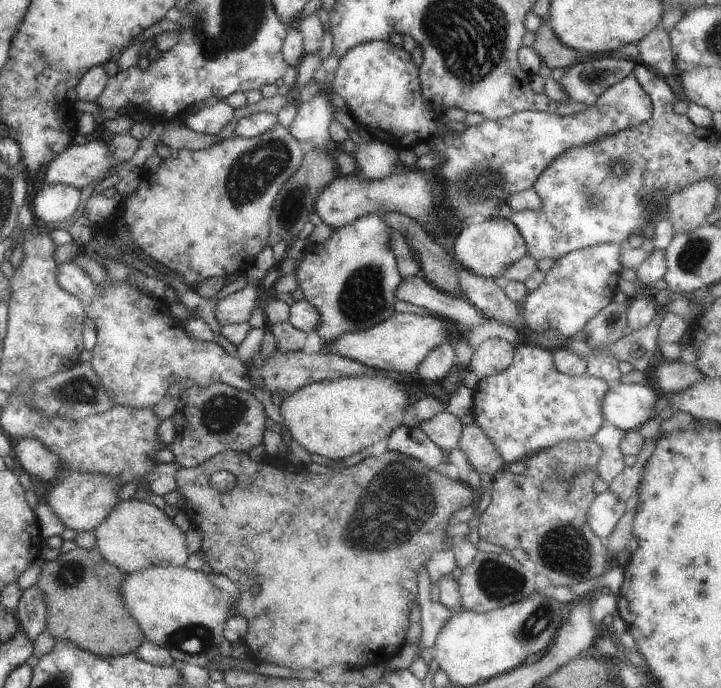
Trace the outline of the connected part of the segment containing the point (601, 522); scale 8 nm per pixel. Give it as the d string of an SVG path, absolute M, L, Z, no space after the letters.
M612 491L596 494L588 508L588 526L596 536L606 540L616 528L616 523L622 518L625 510L626 501L618 498Z

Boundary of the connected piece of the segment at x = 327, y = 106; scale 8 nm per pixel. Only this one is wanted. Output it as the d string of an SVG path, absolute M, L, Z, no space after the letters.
M326 88L314 98L297 104L297 115L288 126L298 144L309 148L324 148L331 140L330 124L334 121L334 108Z

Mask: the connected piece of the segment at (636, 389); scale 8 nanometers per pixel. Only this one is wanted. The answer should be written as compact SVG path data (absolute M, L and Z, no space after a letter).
M620 383L604 394L602 414L606 424L624 431L639 429L654 418L658 395L654 389L643 383Z

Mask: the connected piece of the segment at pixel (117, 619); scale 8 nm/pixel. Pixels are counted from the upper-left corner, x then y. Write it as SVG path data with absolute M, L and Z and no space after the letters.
M76 547L66 553L60 553L55 560L39 561L40 576L35 582L36 588L44 596L48 610L48 630L56 641L68 640L77 647L84 648L96 656L115 657L136 650L144 642L139 624L128 612L120 584L126 578L126 572L110 564L100 554L98 548L84 550Z

